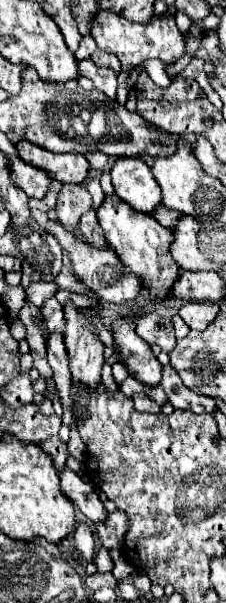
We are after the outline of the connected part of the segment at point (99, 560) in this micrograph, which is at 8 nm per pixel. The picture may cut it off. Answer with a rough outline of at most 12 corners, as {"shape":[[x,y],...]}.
{"shape":[[106,547],[94,555],[94,565],[100,573],[112,571],[114,561]]}

